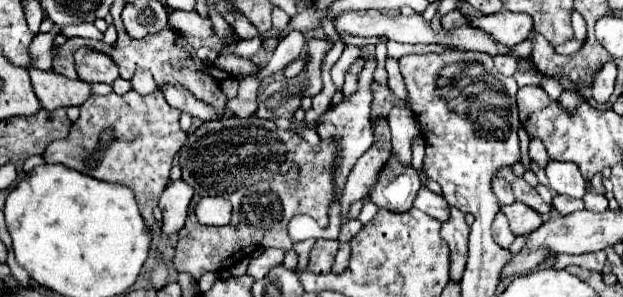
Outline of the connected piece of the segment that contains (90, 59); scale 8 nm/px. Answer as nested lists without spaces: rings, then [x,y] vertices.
[[[90,48],[76,50],[74,64],[76,64],[78,78],[88,84],[94,84],[94,82],[112,84],[118,78],[118,68],[114,66],[114,62],[110,62],[106,54],[98,54],[96,50],[90,50]]]

